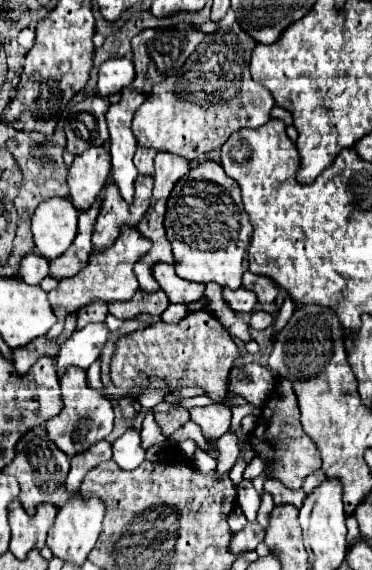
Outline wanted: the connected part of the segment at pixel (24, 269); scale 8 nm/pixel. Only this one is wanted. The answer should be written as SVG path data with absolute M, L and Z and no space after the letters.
M27 255L21 261L21 269L19 269L19 277L29 283L29 285L39 285L45 277L49 275L49 261L37 255Z

